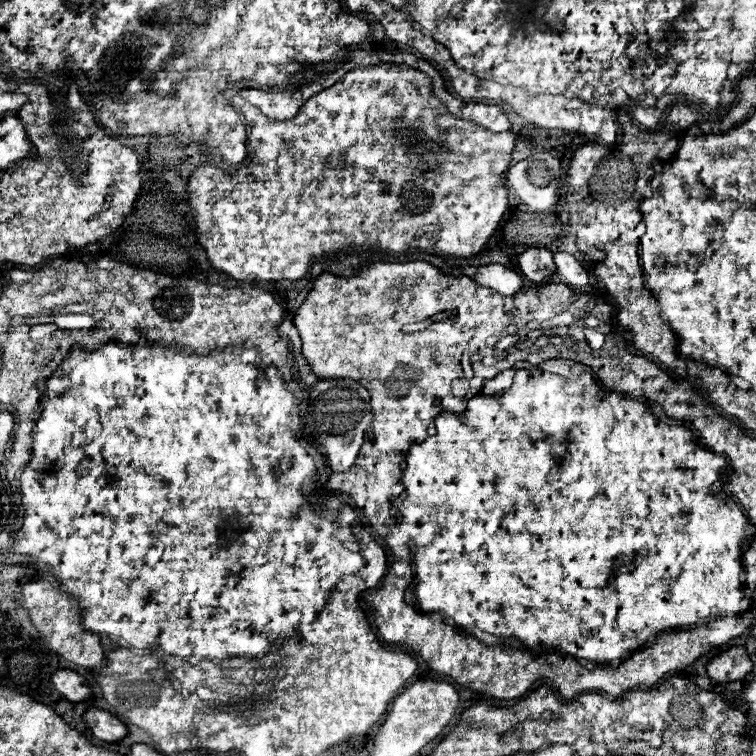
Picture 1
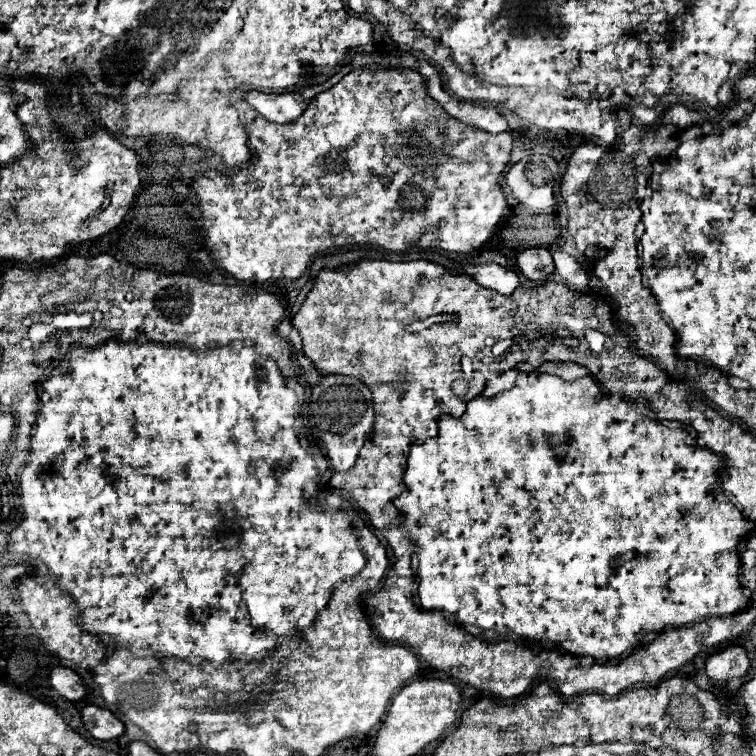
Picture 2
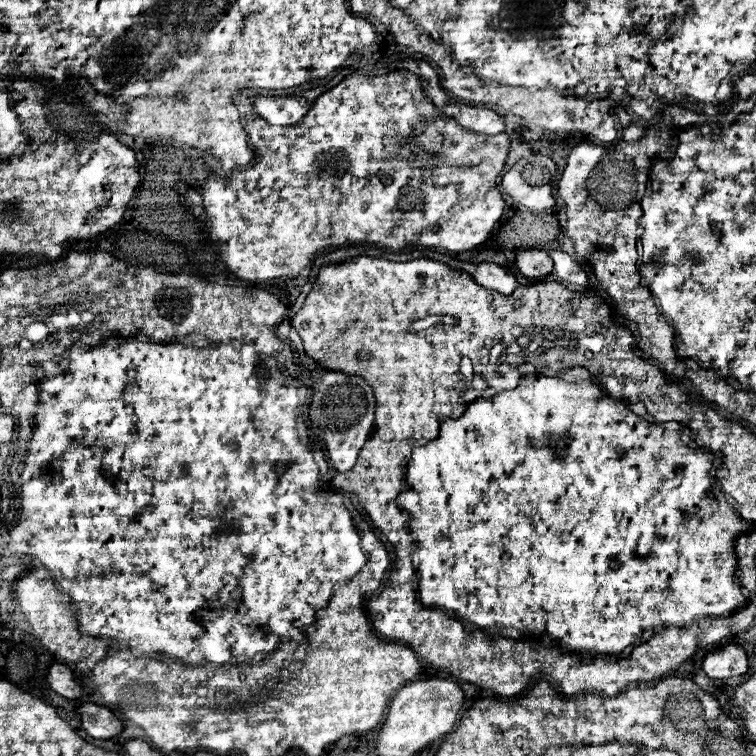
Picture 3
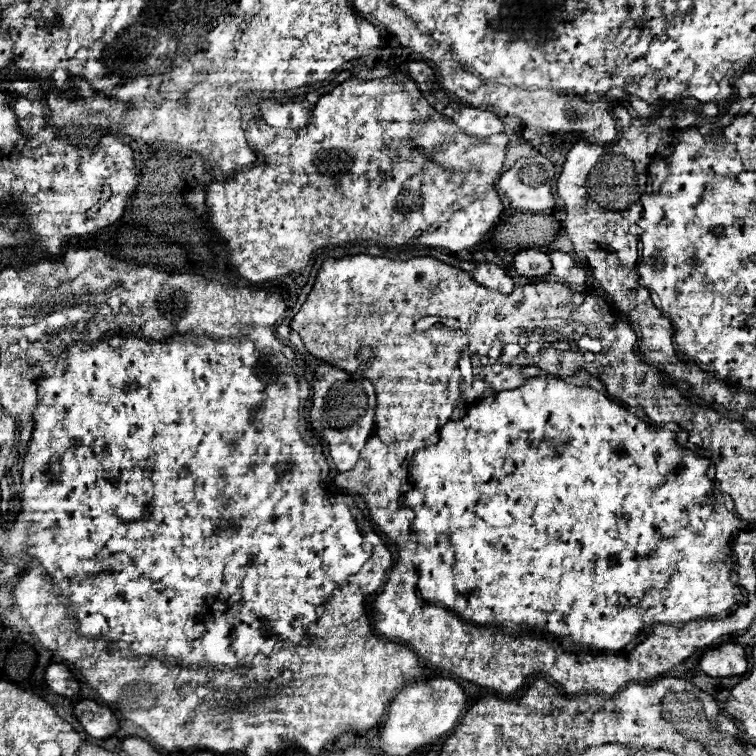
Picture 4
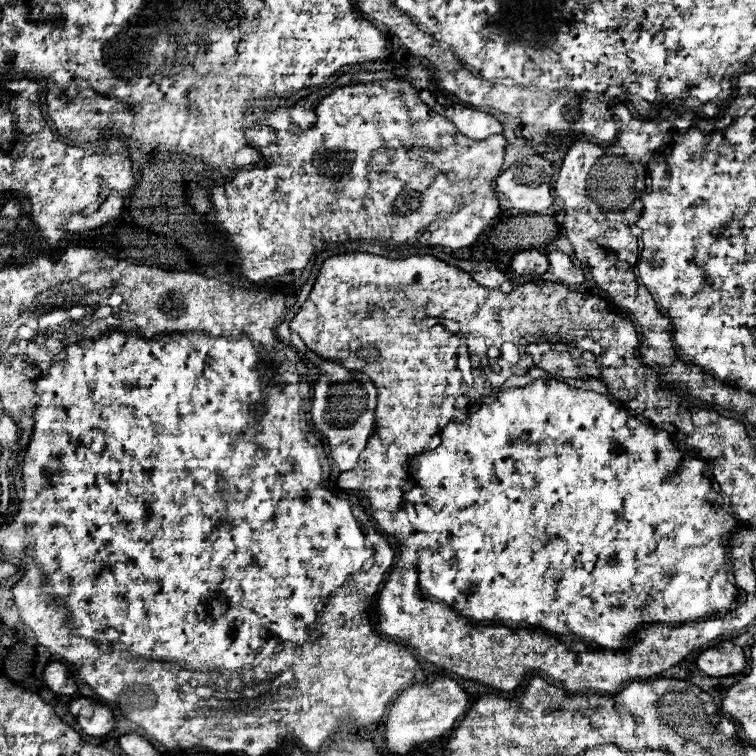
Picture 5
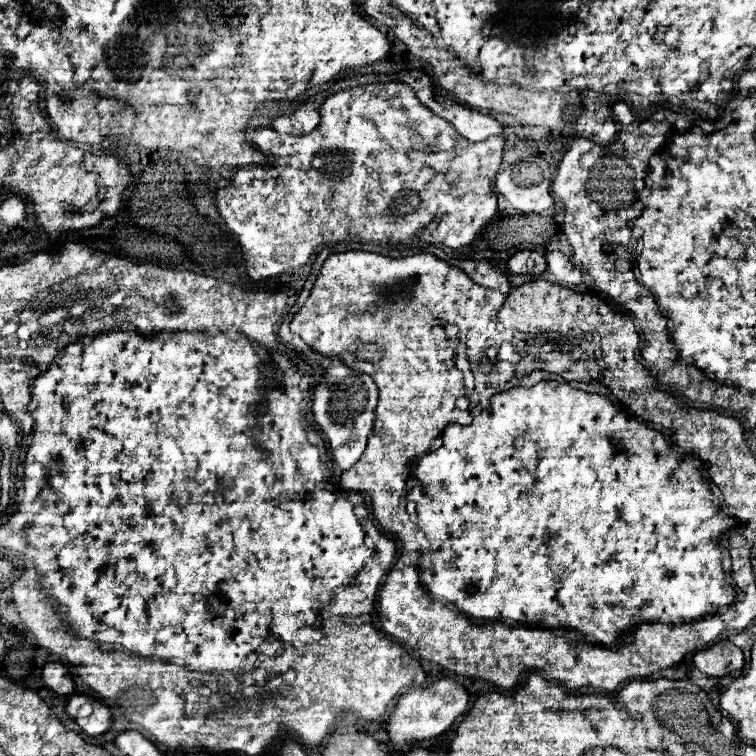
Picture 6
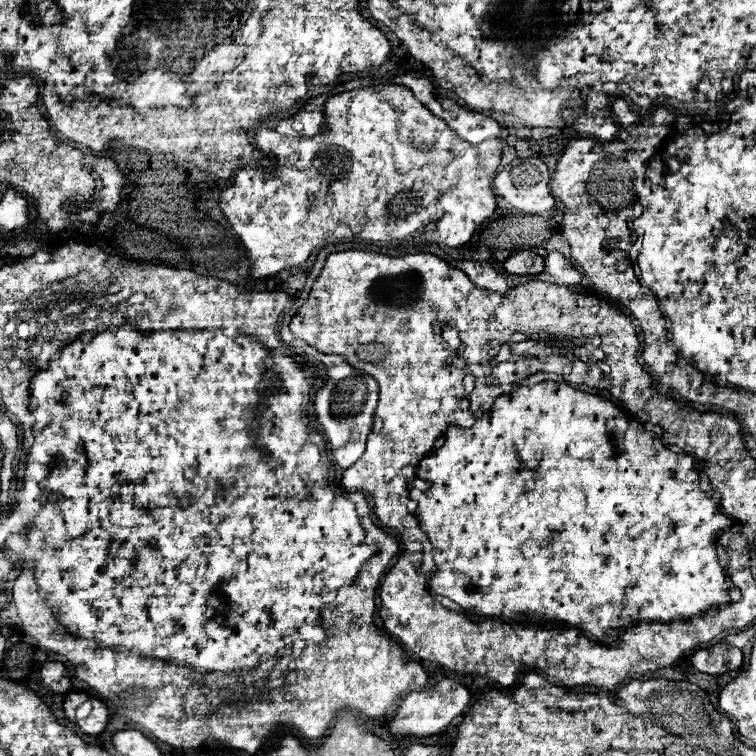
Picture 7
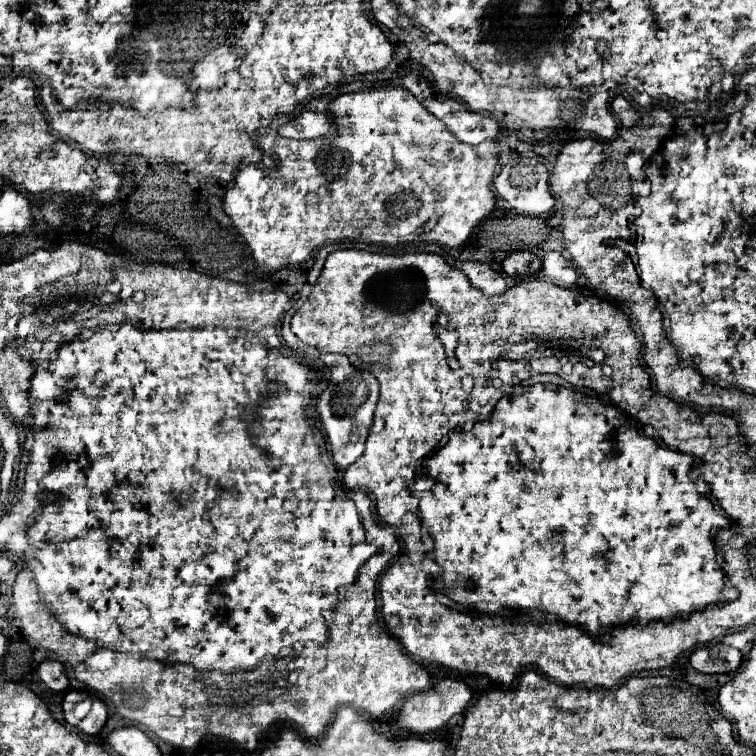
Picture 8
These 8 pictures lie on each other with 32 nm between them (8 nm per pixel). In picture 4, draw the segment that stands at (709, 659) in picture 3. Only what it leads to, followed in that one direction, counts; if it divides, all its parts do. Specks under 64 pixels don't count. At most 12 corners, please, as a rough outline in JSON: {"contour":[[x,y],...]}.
{"contour":[[732,642],[708,650],[700,668],[730,678],[748,668],[744,648]]}

